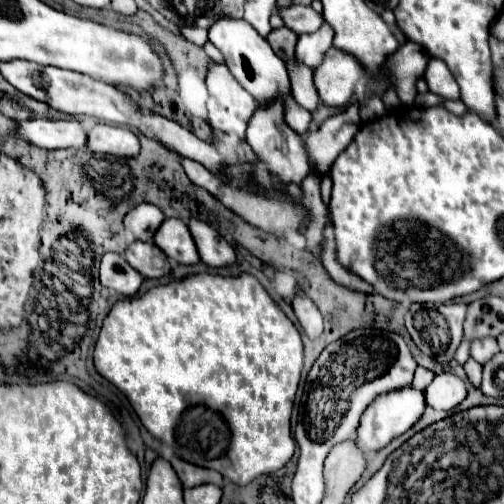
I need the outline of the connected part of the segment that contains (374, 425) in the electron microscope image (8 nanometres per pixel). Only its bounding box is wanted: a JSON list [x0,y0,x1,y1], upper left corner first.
[355,387,425,451]

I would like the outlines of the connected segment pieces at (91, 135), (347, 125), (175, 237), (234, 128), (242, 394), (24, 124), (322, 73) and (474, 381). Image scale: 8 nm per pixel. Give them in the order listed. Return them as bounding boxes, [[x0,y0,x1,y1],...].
[[87,123,139,157],[305,103,359,177],[153,219,199,265],[207,65,257,139],[93,273,303,485],[15,119,85,149],[313,47,365,107],[465,359,481,387]]

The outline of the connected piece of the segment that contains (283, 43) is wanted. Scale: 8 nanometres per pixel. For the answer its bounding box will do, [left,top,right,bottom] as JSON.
[267,27,297,59]

